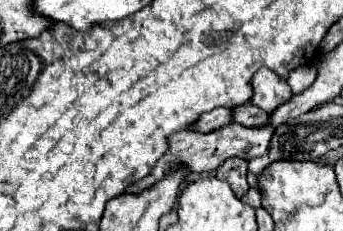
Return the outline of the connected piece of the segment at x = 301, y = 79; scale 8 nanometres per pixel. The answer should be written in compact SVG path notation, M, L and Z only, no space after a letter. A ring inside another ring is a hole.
M309 65L309 67L299 67L299 69L295 69L295 71L289 75L287 83L291 85L293 93L299 93L299 91L311 87L313 79L317 79L317 67L315 67L315 65Z

